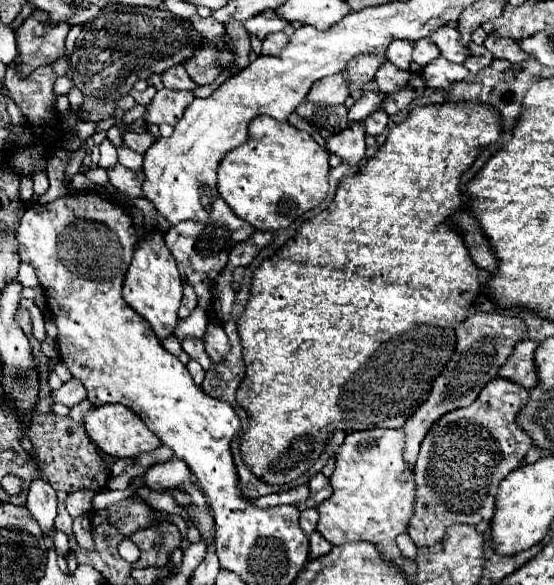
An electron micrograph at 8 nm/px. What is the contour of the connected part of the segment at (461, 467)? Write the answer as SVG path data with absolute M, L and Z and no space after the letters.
M496 377L472 405L442 415L426 433L414 467L416 509L408 525L408 535L418 547L440 543L450 525L478 525L492 519L500 481L522 465L528 449L534 445L518 425L518 415L526 403L528 389Z

